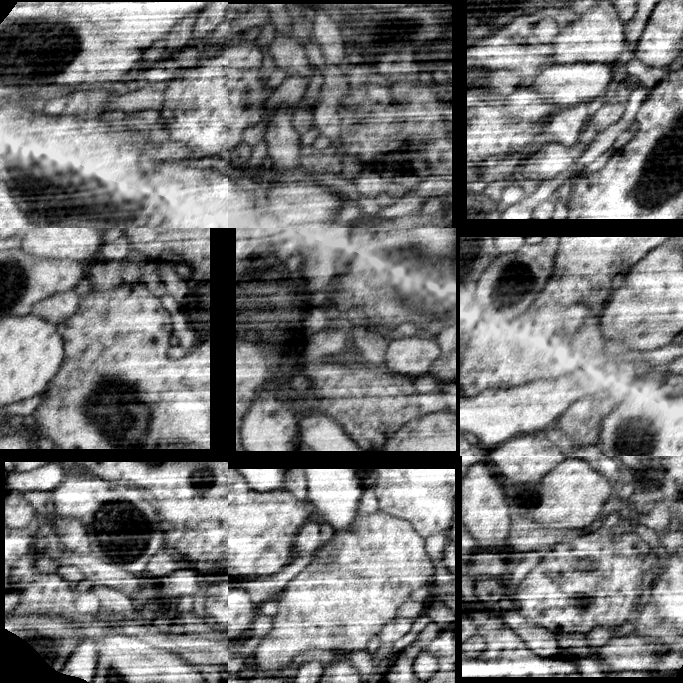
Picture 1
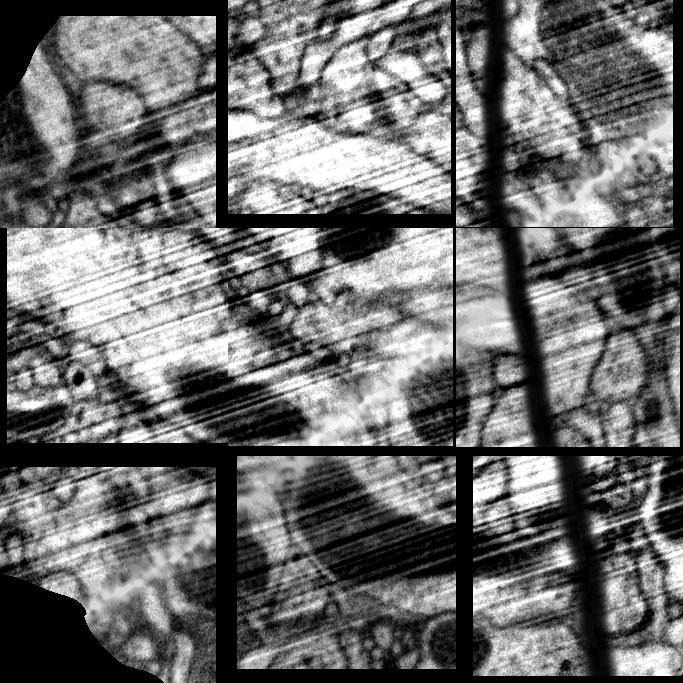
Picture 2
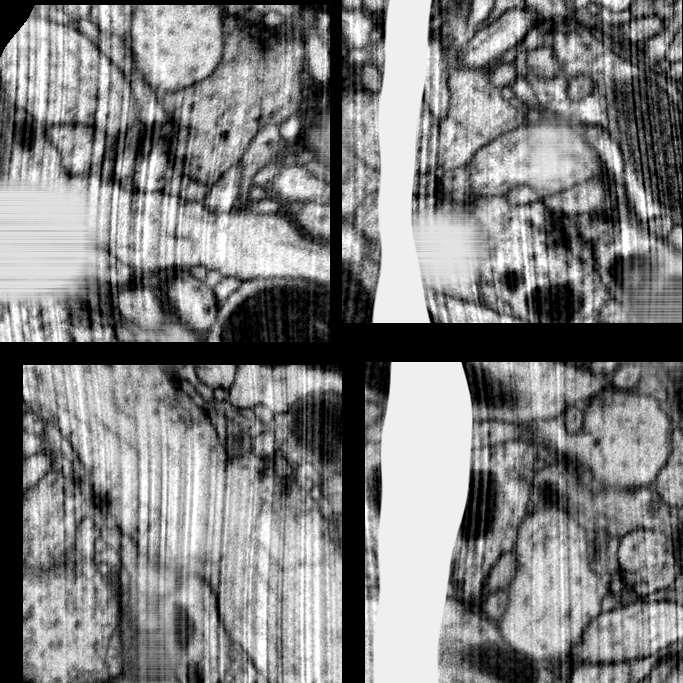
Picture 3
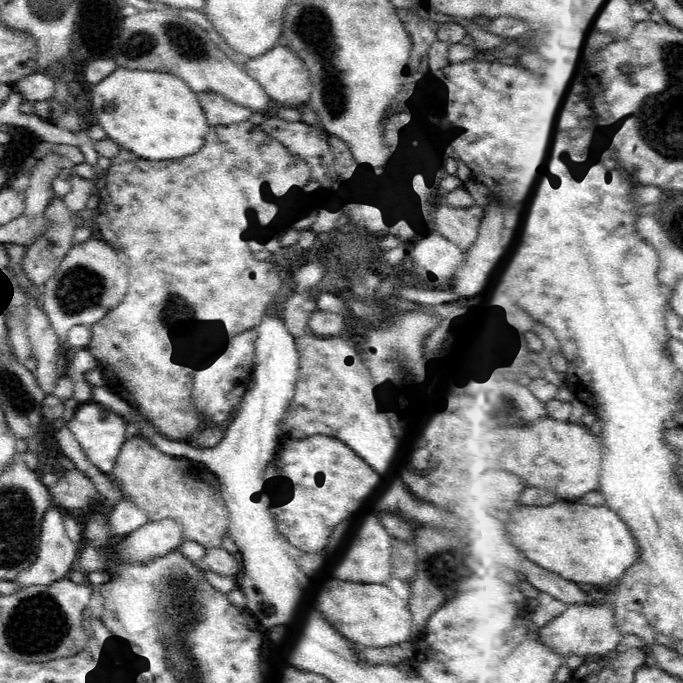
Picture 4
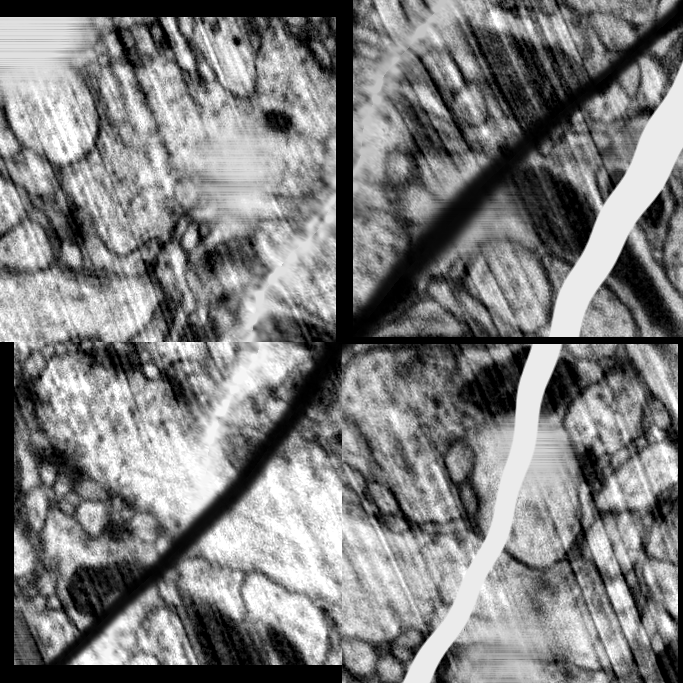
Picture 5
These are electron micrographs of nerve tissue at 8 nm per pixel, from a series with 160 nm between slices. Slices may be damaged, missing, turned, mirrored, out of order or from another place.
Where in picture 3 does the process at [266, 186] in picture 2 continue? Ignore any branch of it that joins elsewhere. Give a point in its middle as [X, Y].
[193, 303]

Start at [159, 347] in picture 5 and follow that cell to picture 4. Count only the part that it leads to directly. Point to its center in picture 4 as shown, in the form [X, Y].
[460, 224]

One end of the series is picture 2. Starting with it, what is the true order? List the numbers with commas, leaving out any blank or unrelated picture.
2, 3, 5, 4, 1

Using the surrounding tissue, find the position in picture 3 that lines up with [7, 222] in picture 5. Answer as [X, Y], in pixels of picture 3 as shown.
[94, 109]

